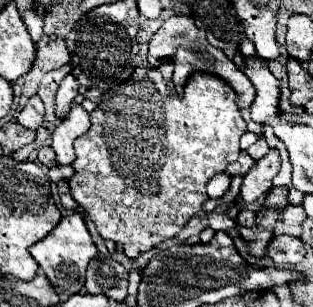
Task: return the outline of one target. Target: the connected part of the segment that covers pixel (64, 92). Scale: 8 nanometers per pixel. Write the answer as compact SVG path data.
M69 73L61 81L61 85L57 89L57 95L55 95L55 115L57 115L57 119L65 119L67 117L67 111L71 109L71 103L77 97L77 89L79 89L79 85L77 85L75 77Z

